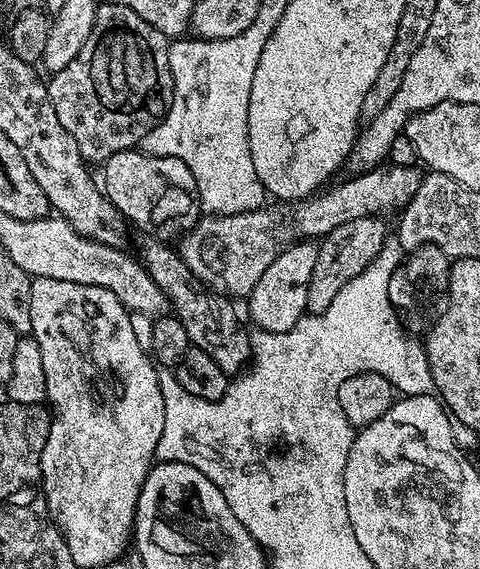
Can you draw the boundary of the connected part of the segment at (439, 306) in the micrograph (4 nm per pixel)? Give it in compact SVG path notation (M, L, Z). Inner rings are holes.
M426 244L423 248L417 248L415 252L409 253L392 274L389 286L390 301L397 308L407 333L429 333L436 321L445 314L450 291L451 263L451 257L445 256L434 245Z

